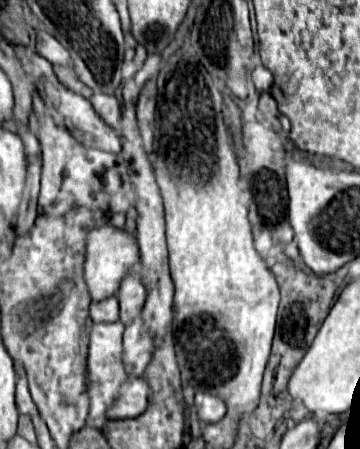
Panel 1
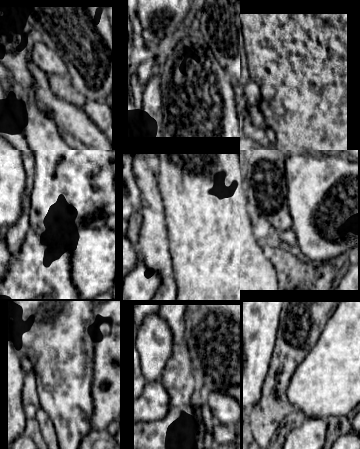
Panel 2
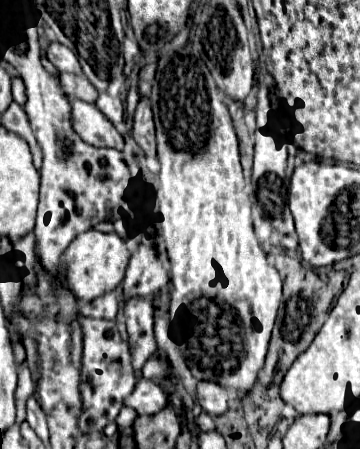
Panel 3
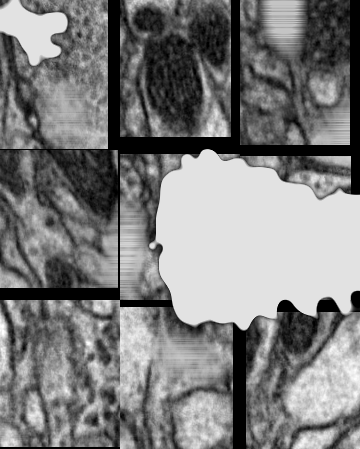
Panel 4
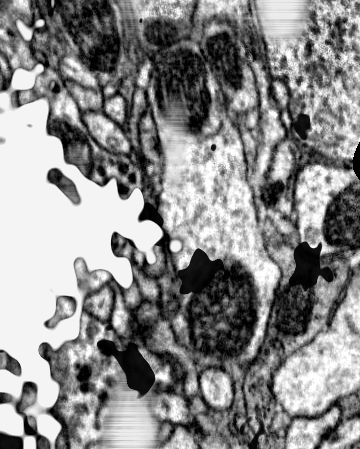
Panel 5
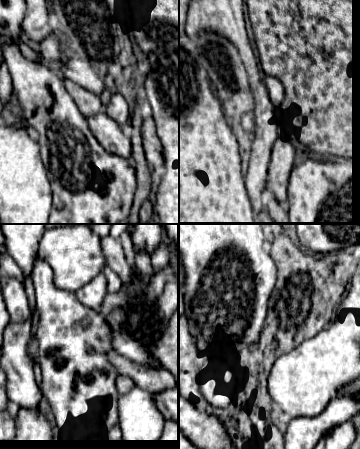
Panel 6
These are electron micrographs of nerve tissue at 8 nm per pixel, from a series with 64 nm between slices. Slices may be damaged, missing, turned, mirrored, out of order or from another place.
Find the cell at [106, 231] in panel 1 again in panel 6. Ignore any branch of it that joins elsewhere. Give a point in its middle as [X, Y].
[74, 253]

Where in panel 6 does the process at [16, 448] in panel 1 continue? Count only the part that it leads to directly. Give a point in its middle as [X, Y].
[1, 427]

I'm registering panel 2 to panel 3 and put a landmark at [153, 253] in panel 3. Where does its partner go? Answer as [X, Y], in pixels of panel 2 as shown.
[156, 257]

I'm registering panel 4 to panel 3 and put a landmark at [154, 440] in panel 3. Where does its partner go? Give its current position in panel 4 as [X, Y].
[263, 135]

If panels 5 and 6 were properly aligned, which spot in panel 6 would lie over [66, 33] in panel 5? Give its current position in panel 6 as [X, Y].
[63, 31]

